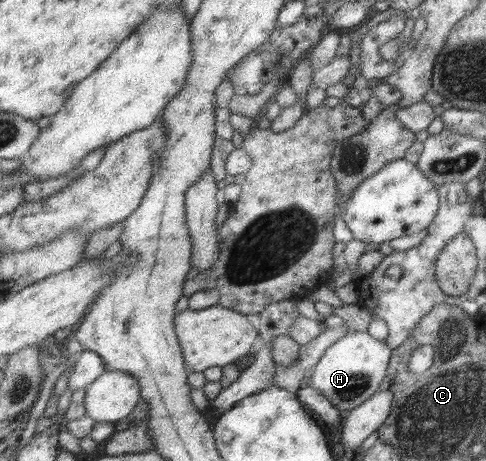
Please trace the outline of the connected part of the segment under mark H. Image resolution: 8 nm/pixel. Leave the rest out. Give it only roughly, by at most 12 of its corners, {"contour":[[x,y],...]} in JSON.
{"contour":[[367,331],[324,350],[307,384],[345,414],[378,390],[391,351]]}

